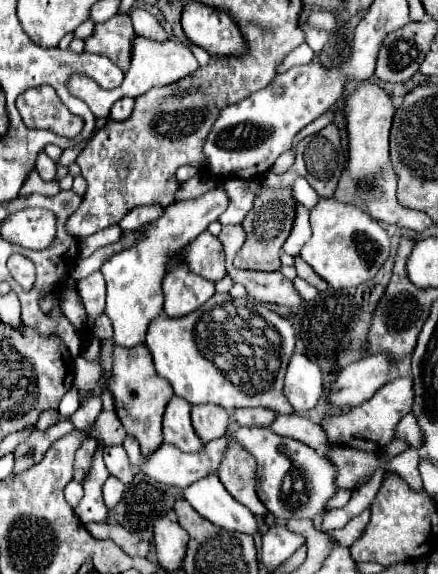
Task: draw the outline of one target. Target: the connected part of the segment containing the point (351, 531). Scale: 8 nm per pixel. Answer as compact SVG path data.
M363 510L363 512L361 512L359 516L355 516L349 524L345 524L345 526L339 528L339 530L333 530L331 534L337 538L337 542L339 542L341 546L351 546L355 540L361 538L361 534L365 532L367 524L369 524L369 510Z

